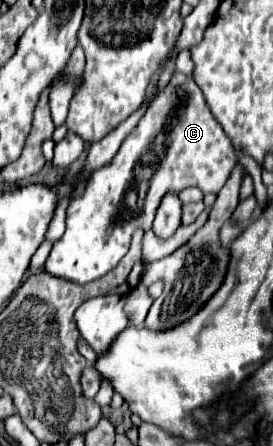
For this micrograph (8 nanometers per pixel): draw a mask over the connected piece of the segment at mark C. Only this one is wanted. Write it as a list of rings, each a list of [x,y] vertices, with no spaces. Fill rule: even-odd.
[[[174,73],[168,85],[150,103],[136,129],[126,137],[112,163],[94,171],[88,177],[86,189],[70,203],[66,211],[66,233],[54,243],[44,269],[50,275],[64,277],[74,283],[100,279],[126,255],[132,233],[136,229],[146,231],[152,227],[156,207],[168,191],[180,193],[184,187],[200,187],[204,193],[218,193],[236,163],[238,157],[234,145],[222,131],[220,123],[210,115],[198,85],[182,73]],[[160,131],[166,133],[166,147],[158,163],[158,171],[150,179],[142,207],[132,209],[126,197],[132,187],[130,181],[134,179],[134,167]]]

